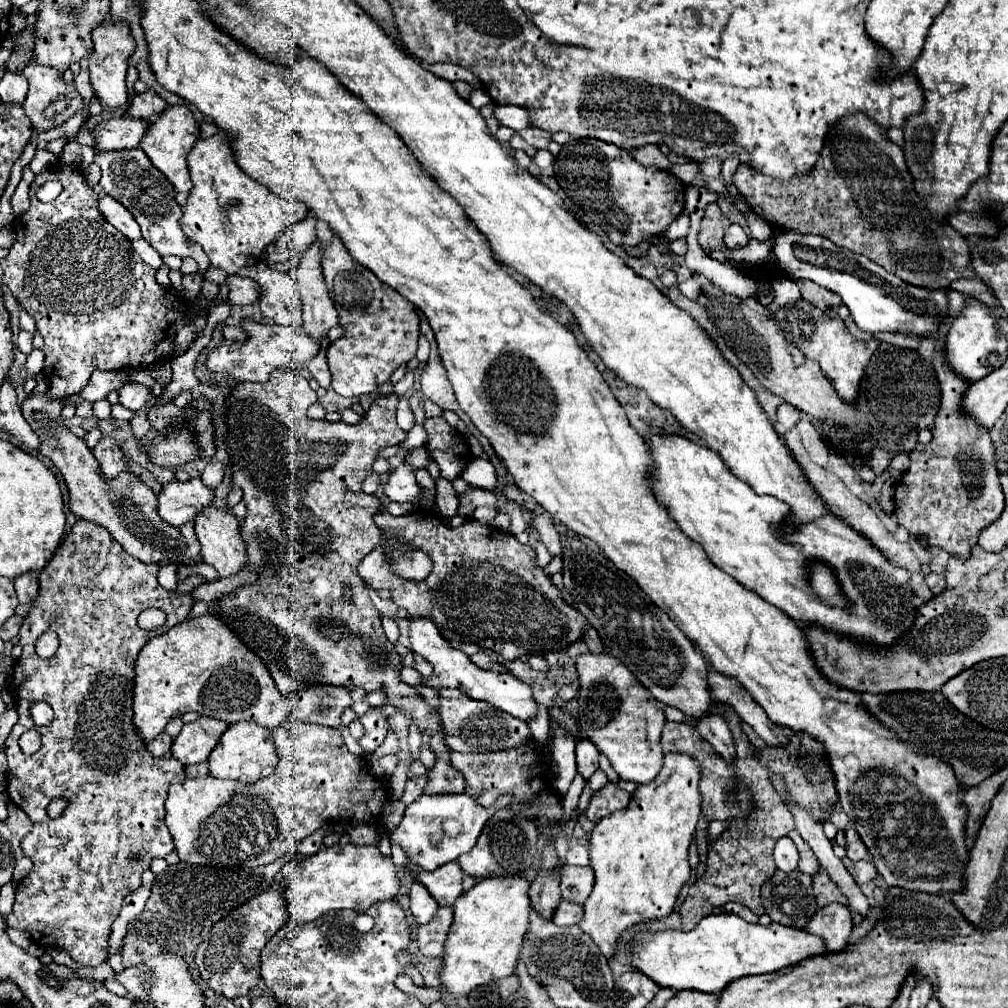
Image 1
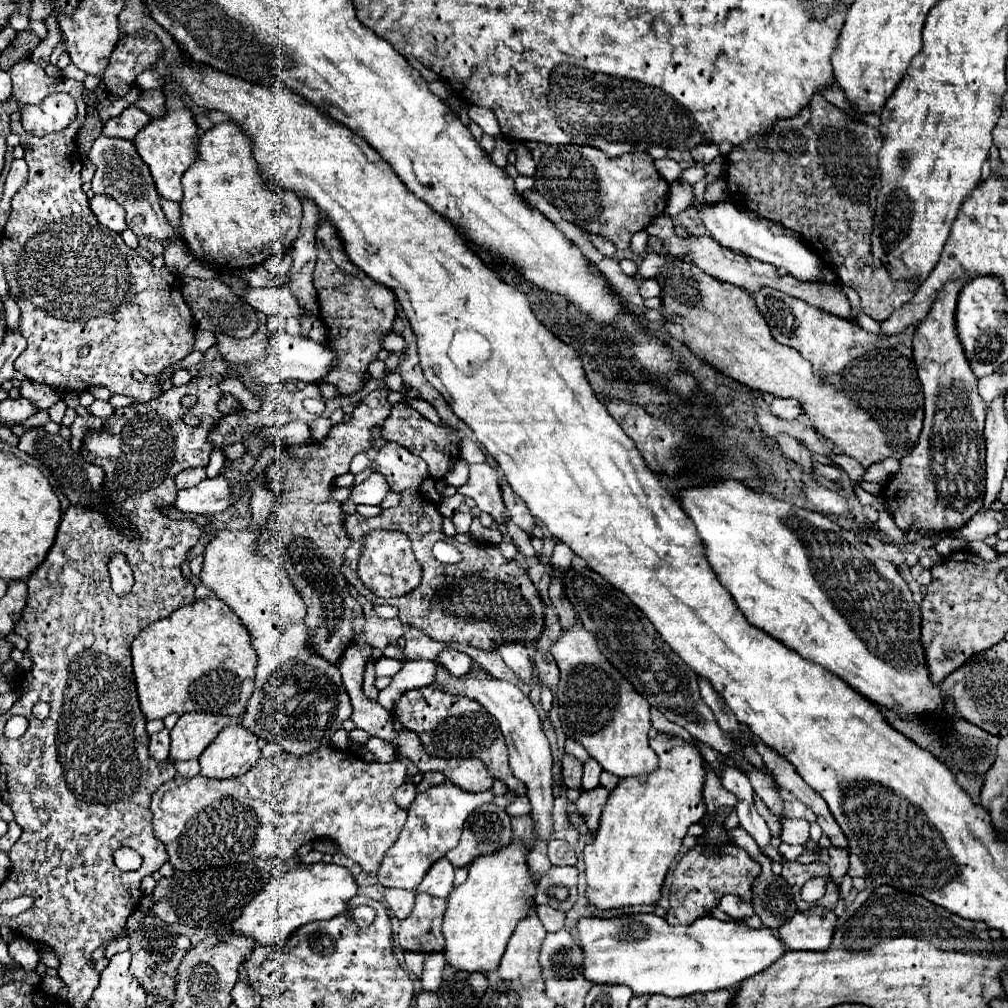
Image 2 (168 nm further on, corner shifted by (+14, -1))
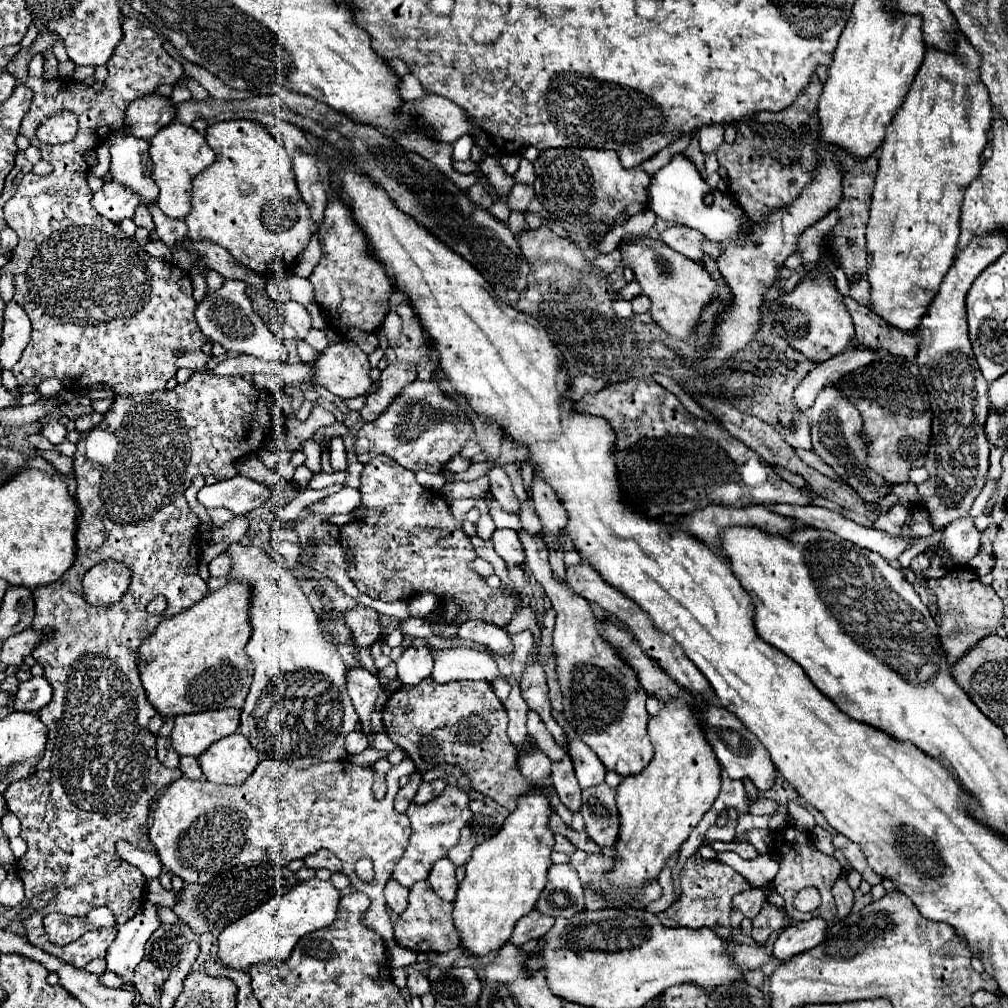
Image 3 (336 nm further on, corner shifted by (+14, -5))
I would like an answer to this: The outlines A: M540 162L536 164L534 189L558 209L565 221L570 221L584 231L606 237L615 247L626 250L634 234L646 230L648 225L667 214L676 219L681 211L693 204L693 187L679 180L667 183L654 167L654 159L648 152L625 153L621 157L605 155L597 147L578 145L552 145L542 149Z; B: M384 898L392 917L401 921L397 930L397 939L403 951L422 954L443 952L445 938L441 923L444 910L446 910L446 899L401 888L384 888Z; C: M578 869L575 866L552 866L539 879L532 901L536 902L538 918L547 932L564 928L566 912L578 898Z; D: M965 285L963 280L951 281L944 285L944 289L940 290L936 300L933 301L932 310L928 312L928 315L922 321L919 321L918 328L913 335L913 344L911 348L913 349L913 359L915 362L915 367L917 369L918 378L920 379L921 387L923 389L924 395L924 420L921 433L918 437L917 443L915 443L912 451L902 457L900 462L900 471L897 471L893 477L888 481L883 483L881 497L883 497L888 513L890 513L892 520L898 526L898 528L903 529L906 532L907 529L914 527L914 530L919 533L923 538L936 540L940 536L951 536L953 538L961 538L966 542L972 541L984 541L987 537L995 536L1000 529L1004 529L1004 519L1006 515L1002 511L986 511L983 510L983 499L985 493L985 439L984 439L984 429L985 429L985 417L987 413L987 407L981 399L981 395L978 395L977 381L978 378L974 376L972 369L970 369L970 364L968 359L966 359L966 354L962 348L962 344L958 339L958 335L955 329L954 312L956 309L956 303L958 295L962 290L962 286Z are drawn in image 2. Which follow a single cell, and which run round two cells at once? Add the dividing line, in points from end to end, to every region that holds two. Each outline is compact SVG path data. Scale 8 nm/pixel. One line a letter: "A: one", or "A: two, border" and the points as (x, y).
A: two, border (669, 183), (667, 198), (665, 213)
B: two, border (416, 892), (413, 908), (408, 915), (400, 920)
C: two, border (538, 906), (546, 904), (565, 912)
D: two, border (982, 510), (980, 509), (974, 514), (963, 526), (947, 531), (945, 534)

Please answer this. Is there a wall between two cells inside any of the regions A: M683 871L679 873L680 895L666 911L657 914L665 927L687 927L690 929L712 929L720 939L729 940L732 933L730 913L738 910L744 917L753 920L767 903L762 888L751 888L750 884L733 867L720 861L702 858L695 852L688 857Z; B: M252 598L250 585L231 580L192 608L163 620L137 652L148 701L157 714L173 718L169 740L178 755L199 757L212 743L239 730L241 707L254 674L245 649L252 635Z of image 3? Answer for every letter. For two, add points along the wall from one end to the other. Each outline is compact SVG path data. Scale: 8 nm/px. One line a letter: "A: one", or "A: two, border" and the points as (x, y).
A: two, border (750, 888), (741, 890), (732, 898), (733, 909)
B: two, border (240, 709), (229, 706), (184, 713), (173, 718)

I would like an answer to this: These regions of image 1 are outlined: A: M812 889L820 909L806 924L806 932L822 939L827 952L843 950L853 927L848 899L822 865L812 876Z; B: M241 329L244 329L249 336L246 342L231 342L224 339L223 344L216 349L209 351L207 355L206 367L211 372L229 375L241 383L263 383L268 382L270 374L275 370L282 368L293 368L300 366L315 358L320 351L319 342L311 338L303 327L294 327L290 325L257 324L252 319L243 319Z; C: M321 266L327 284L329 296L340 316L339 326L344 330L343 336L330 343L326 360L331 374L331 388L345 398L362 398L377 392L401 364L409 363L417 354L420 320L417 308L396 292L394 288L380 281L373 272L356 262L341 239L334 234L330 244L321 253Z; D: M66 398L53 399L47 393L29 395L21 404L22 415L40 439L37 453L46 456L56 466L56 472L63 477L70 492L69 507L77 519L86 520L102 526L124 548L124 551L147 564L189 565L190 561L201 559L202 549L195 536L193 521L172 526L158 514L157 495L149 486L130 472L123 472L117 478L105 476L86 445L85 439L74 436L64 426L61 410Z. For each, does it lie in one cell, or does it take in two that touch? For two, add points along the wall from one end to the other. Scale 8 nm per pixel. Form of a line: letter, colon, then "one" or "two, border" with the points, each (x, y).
A: two, border (846, 905), (836, 901), (820, 908)
B: one
C: one
D: one

